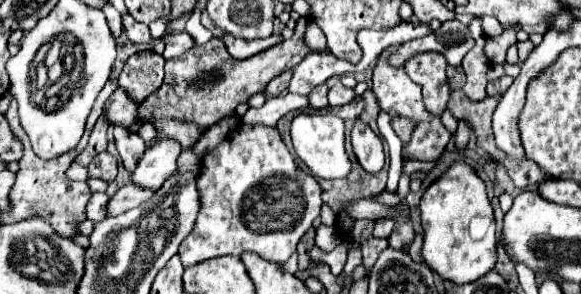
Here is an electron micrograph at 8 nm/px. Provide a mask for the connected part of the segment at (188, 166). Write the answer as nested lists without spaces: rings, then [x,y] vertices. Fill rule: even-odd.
[[[183,151],[179,155],[179,167],[177,167],[177,173],[185,173],[185,171],[197,171],[201,167],[199,163],[199,157],[193,153],[193,151]]]

